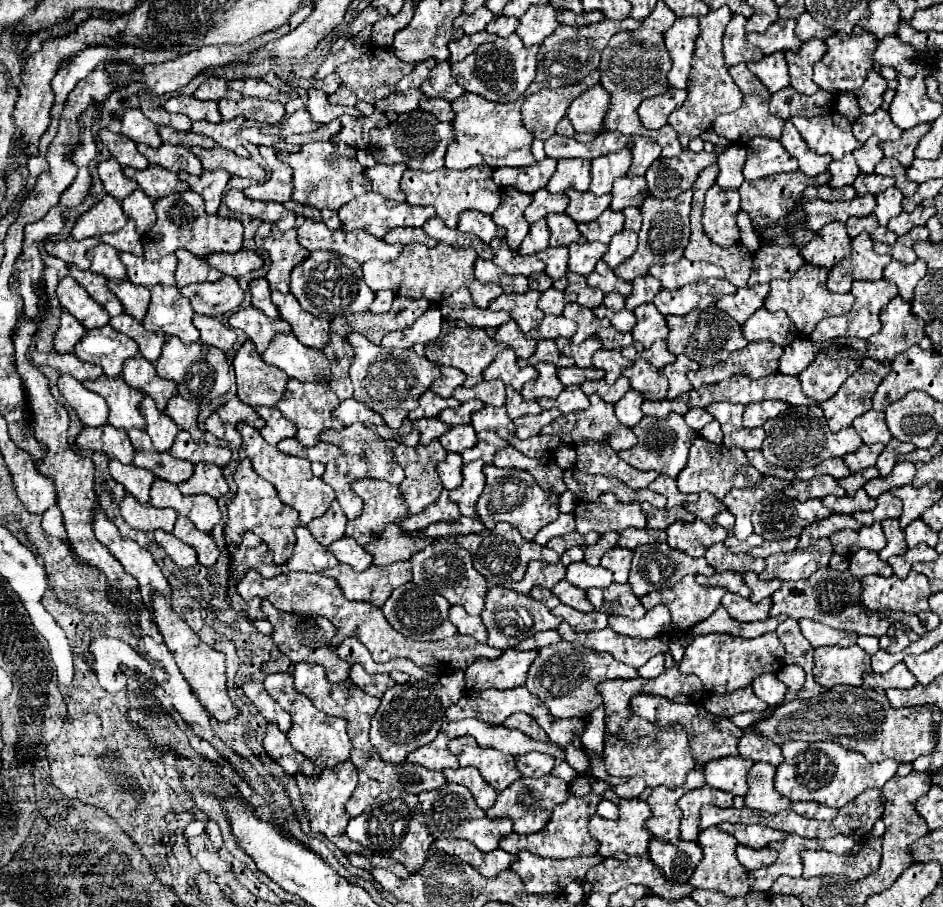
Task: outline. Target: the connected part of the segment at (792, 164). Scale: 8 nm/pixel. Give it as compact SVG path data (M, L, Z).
M752 138L748 144L744 144L748 158L744 166L744 178L746 180L758 180L772 174L782 172L796 172L798 164L792 156L786 154L782 144L778 140L768 138Z

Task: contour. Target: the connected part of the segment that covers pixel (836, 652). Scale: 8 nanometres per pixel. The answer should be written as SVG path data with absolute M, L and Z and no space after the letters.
M820 646L814 650L814 680L826 688L838 684L860 686L864 672L872 672L872 668L870 656L860 646Z

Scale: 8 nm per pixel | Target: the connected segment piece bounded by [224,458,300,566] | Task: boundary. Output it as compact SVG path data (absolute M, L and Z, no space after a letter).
M244 458L238 464L234 480L238 484L238 492L236 492L236 498L228 504L228 522L226 522L226 528L224 528L228 548L232 550L240 542L240 536L246 530L250 530L266 542L266 546L270 548L276 564L280 564L280 566L286 564L286 560L292 556L294 544L296 544L294 530L300 526L298 514L278 498L278 492L272 484L268 484L264 478L256 476L256 472L252 468L252 462L248 458Z

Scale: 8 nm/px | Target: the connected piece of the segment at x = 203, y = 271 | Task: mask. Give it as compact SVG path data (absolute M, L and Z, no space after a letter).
M178 250L178 268L176 268L176 284L178 288L192 284L192 282L216 282L224 274L216 268L212 268L206 258L194 256L188 250Z

